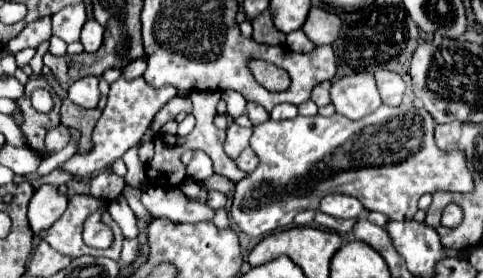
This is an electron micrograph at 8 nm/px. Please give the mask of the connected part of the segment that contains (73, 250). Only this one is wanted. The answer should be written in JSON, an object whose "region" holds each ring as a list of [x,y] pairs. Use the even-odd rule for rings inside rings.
{"region":[[[74,194],[70,196],[68,210],[62,214],[60,220],[52,224],[52,228],[42,230],[40,238],[48,242],[52,248],[56,248],[62,254],[68,254],[72,258],[82,256],[82,254],[92,254],[92,256],[106,256],[110,260],[120,260],[120,250],[122,250],[122,232],[118,224],[110,218],[108,212],[104,212],[104,224],[112,228],[114,232],[114,244],[106,250],[96,250],[84,244],[82,240],[82,224],[90,212],[94,212],[102,204],[100,198],[94,196],[84,196],[84,194]]]}

